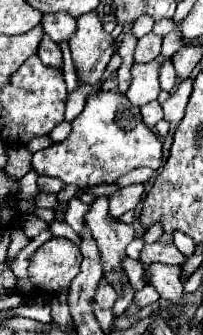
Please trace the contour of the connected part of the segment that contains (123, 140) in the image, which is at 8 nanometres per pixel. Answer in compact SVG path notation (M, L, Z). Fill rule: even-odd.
M99 92L87 98L85 110L75 118L67 140L35 152L31 166L37 170L37 174L57 176L65 184L83 188L89 184L113 184L119 176L139 166L157 170L161 160L163 144L159 136L141 120L139 108L135 108L121 92Z

